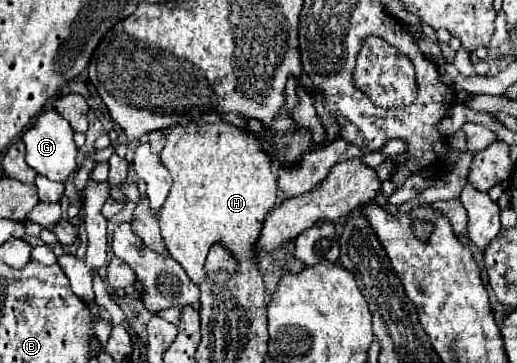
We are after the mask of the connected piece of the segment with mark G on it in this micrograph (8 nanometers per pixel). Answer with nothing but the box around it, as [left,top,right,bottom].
[22,110,78,182]

